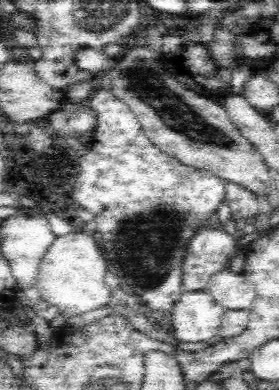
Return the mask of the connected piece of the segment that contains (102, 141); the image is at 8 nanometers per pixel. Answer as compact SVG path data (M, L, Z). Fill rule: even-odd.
M107 70L94 78L98 78L94 80L98 88L88 98L88 107L96 112L97 126L88 146L90 152L79 159L79 173L71 190L72 200L78 208L93 214L98 225L98 234L95 235L102 240L100 246L104 248L108 270L134 291L149 313L162 312L170 318L174 303L183 293L181 262L187 244L200 228L215 218L216 209L225 200L225 180L210 172L185 166L153 146L130 108L112 95Z

